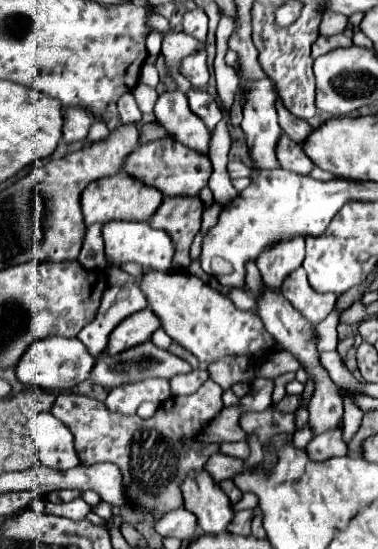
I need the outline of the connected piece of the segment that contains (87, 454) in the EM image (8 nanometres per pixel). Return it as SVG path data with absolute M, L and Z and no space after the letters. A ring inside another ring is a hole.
M206 380L198 392L182 398L168 398L160 404L156 414L148 420L142 420L140 416L122 416L116 412L106 410L104 402L80 396L80 394L60 394L52 406L52 414L72 432L74 436L74 448L84 464L96 464L110 460L114 462L122 472L122 486L124 496L130 506L134 506L144 516L164 516L166 512L172 512L184 504L182 498L182 482L190 472L204 470L204 464L212 454L220 450L220 444L200 444L196 436L222 412L222 388L214 380Z

